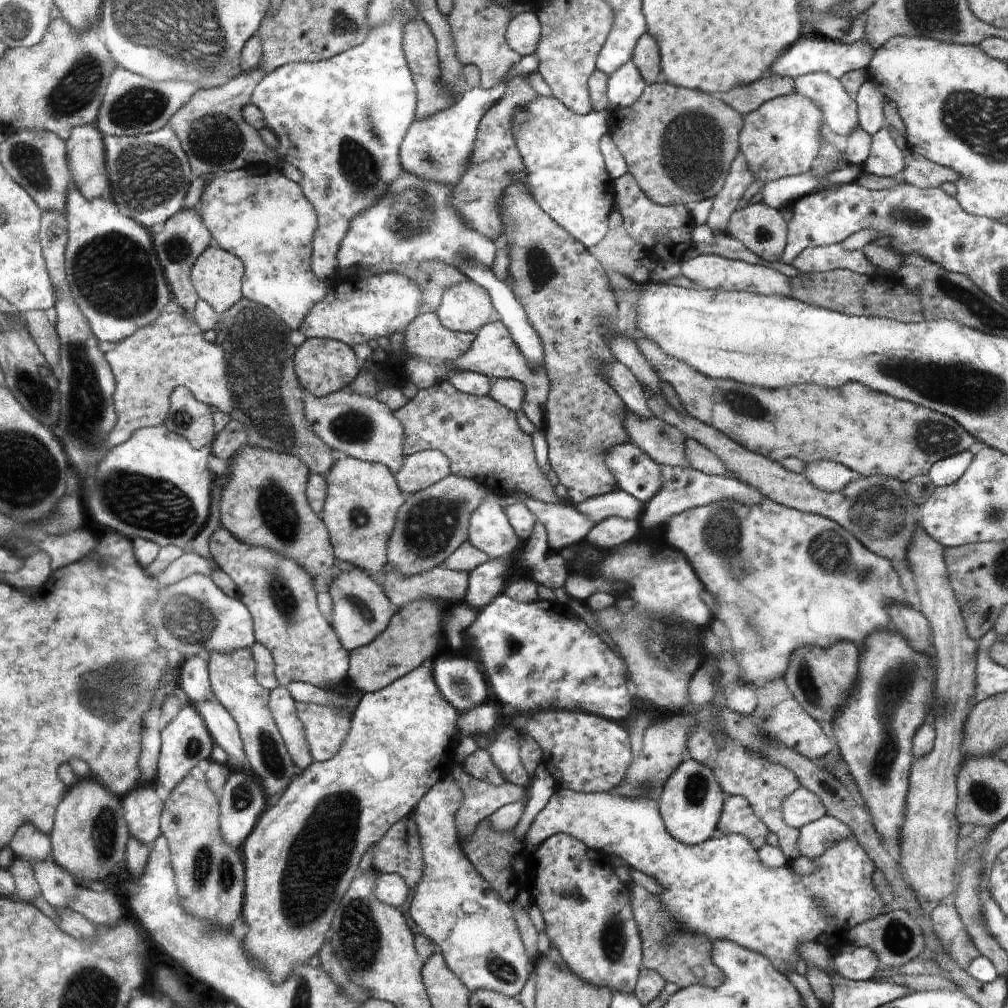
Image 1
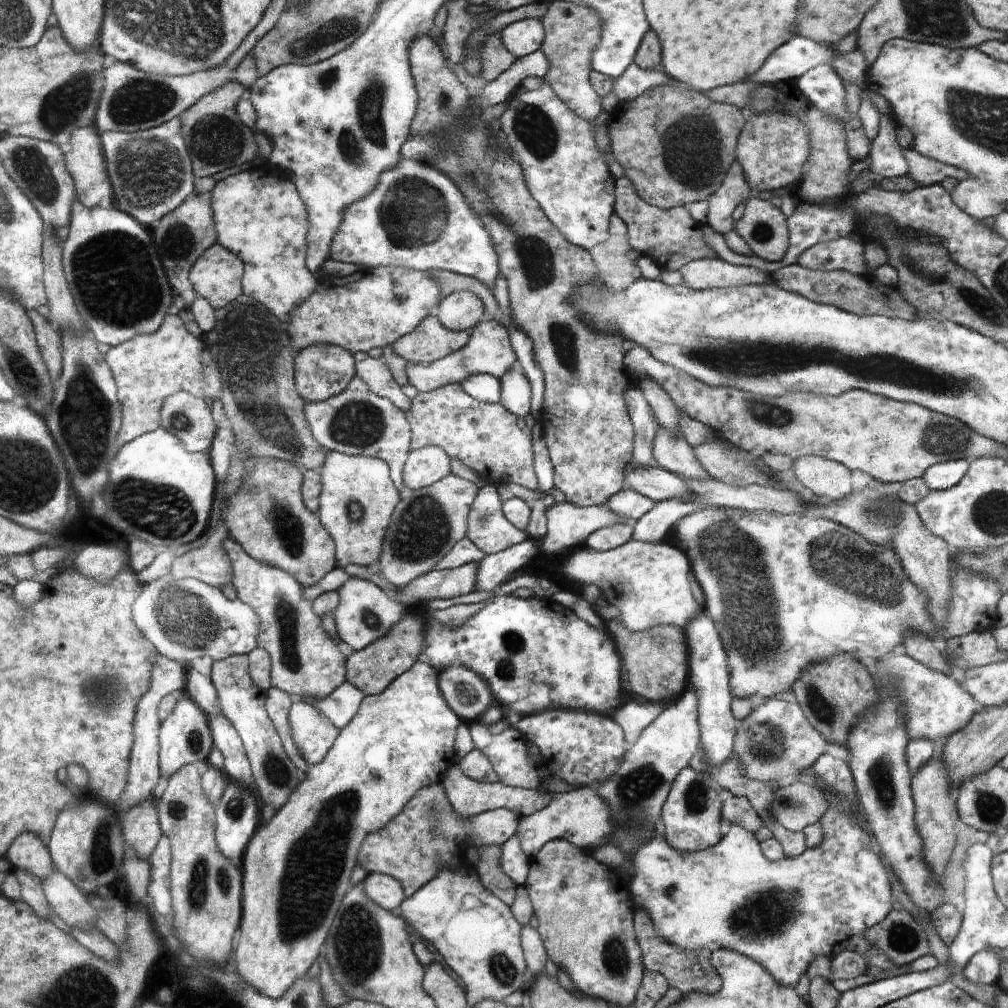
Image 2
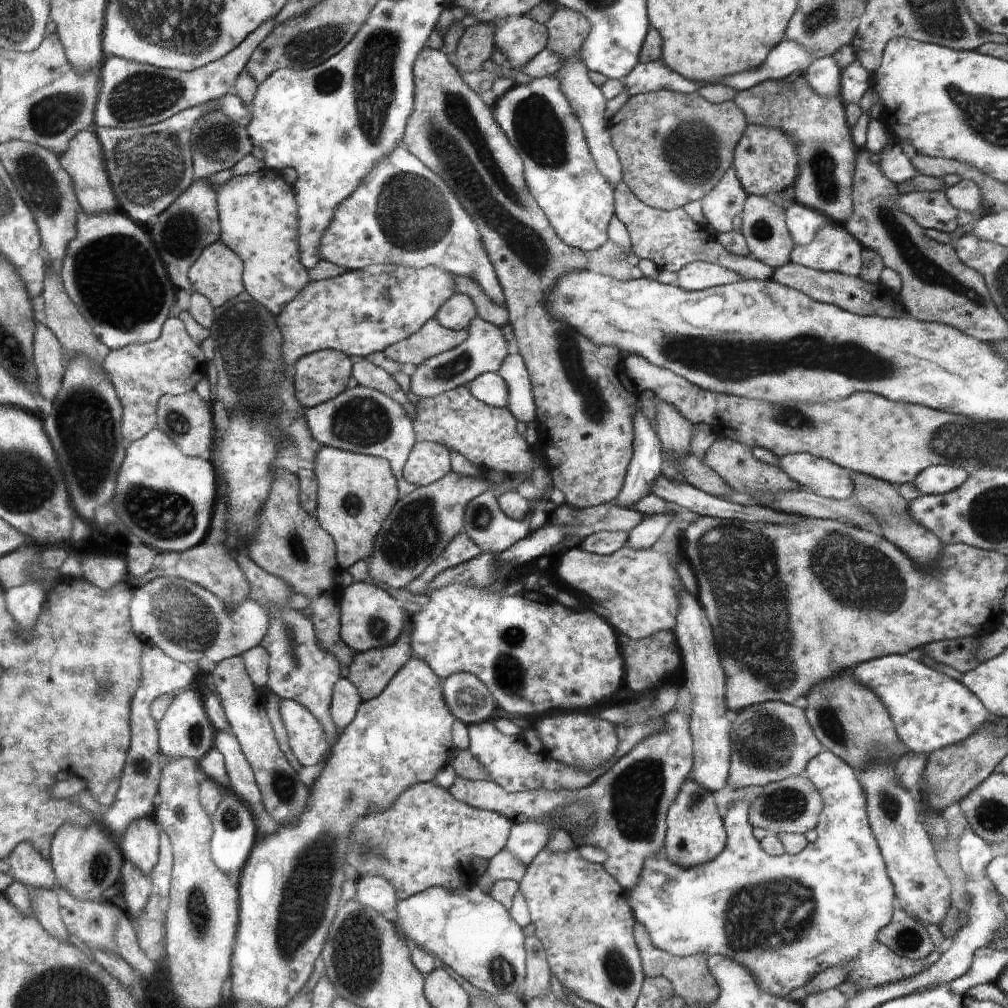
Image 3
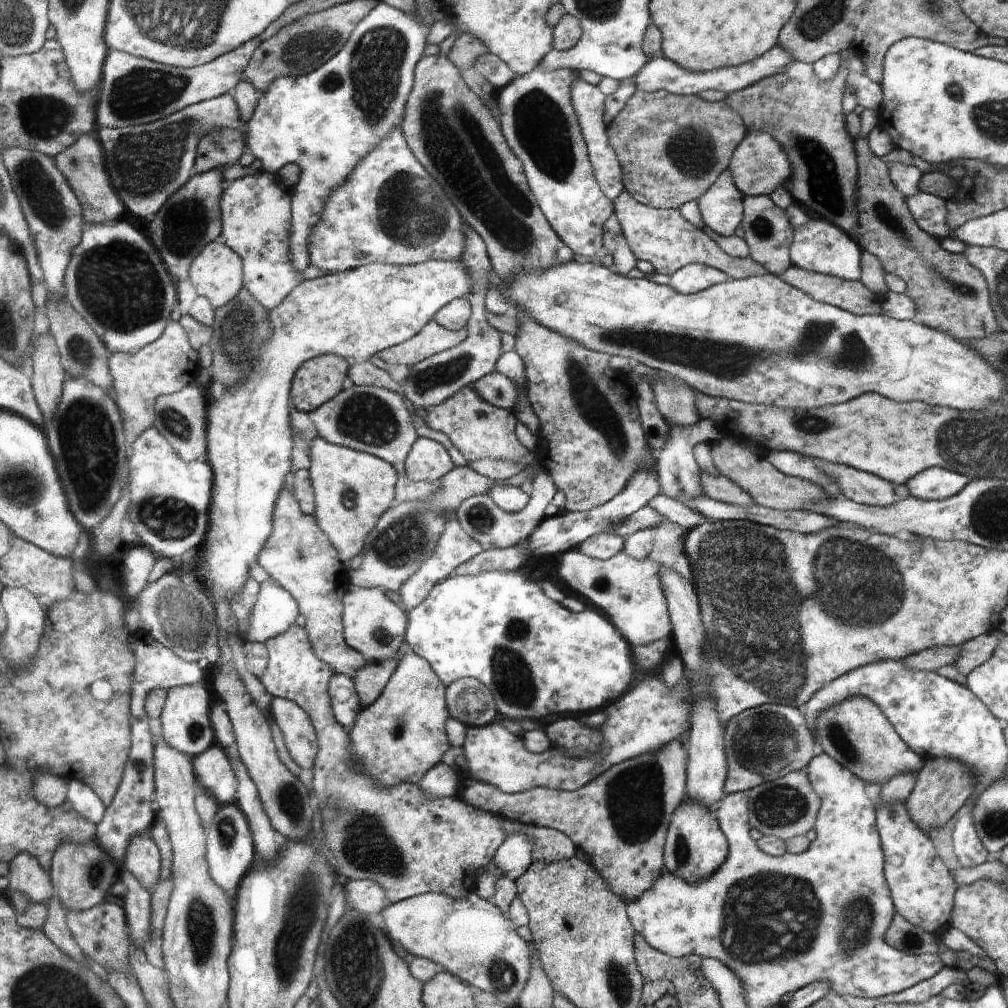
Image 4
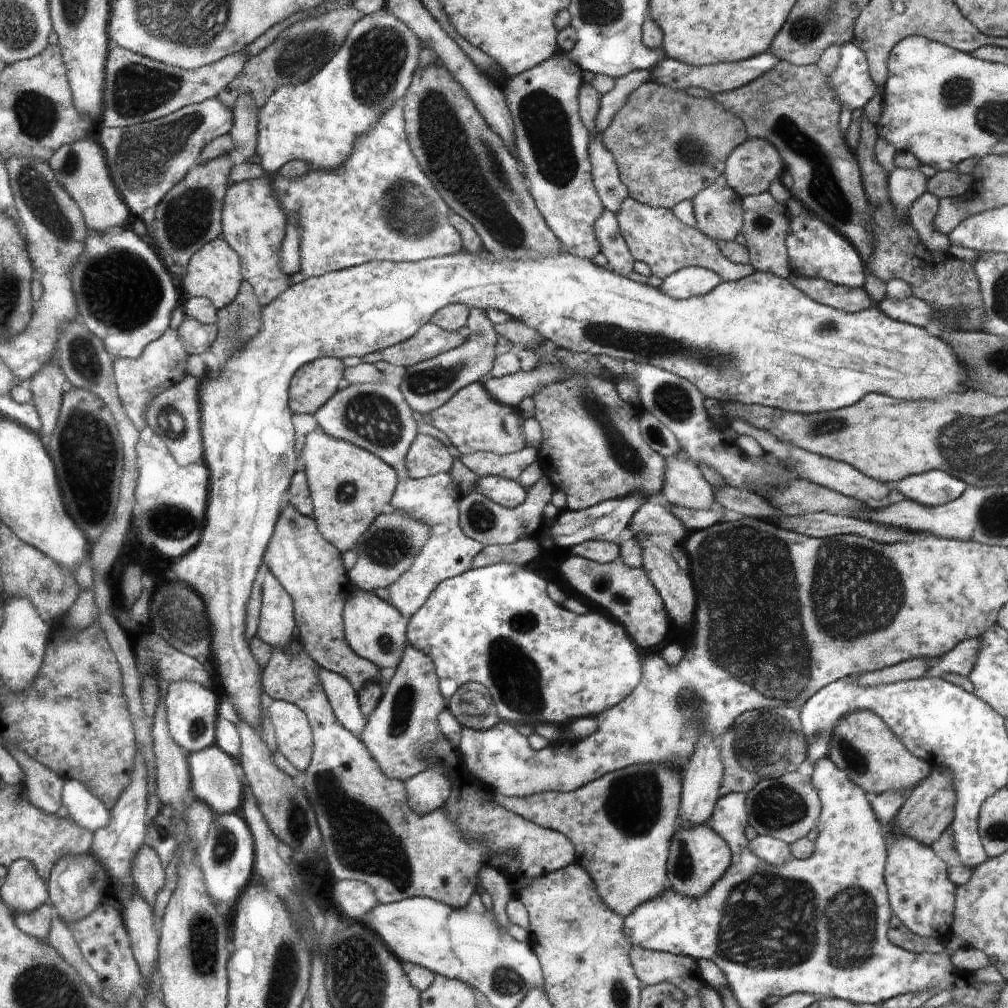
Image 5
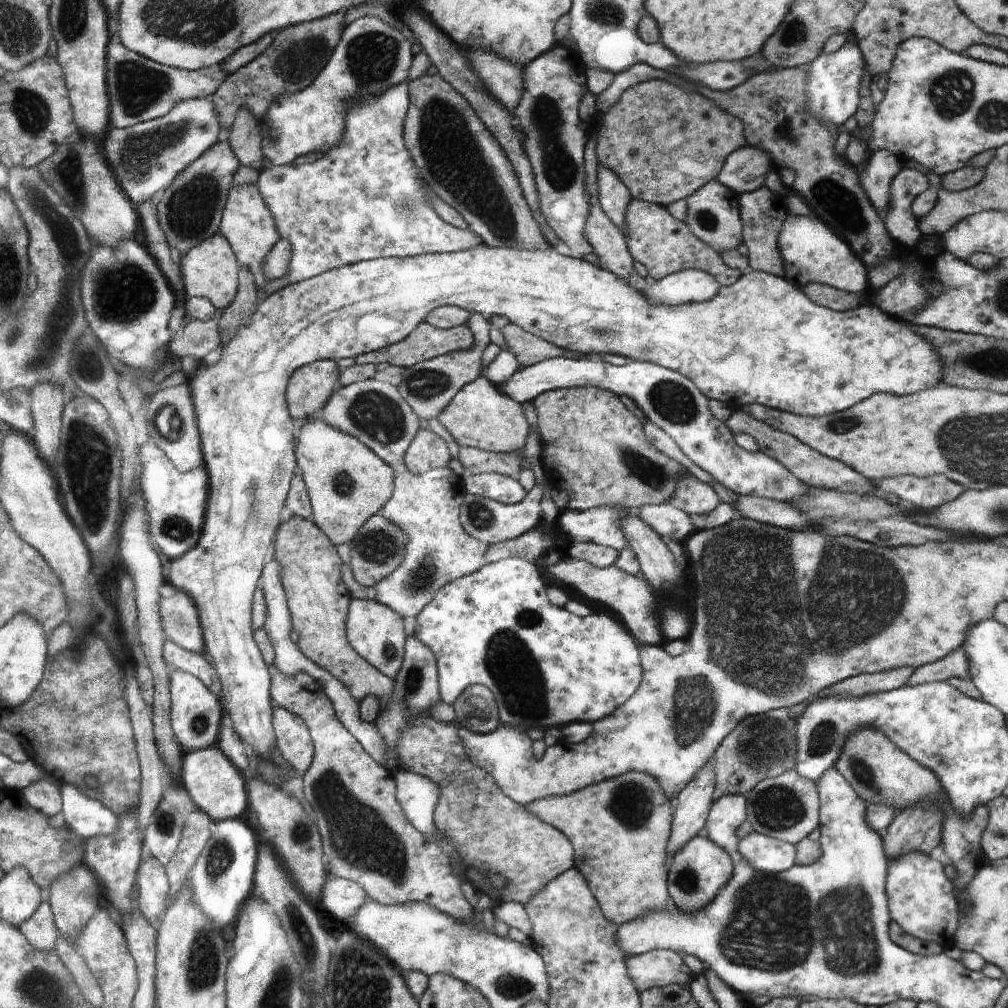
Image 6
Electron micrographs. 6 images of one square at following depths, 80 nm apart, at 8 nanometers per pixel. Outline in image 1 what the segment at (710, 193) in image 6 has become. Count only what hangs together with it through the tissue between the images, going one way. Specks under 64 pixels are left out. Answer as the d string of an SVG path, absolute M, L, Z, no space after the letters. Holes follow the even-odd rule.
M739 151L738 156L731 165L726 184L720 192L712 198L711 211L707 218L707 225L714 233L726 230L730 216L738 206L739 200L755 178L745 156Z

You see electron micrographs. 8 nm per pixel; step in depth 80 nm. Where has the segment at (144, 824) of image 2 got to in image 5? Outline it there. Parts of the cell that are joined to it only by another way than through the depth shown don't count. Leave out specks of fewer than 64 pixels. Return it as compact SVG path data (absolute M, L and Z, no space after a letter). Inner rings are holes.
M143 846L140 850L130 881L135 884L137 893L142 894L142 900L154 908L156 894L164 888L167 879L158 854L150 846Z

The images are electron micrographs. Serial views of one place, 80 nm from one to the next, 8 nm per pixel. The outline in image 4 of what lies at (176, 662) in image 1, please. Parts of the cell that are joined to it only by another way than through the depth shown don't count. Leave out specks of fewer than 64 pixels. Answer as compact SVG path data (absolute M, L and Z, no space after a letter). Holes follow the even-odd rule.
M177 572L167 573L155 583L146 585L133 602L139 607L143 626L138 633L152 635L177 657L188 662L216 662L220 649L216 641L215 608L204 584L196 580L187 584ZM272 577L260 583L258 598L250 610L249 629L244 642L266 643L296 622L299 603Z

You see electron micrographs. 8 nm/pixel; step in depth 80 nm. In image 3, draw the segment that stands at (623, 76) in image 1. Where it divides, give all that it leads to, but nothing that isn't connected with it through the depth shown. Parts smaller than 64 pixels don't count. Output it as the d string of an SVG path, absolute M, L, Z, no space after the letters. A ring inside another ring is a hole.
M662 61L640 62L622 81L630 97L659 90L688 94L704 86L685 79L678 72L668 68Z

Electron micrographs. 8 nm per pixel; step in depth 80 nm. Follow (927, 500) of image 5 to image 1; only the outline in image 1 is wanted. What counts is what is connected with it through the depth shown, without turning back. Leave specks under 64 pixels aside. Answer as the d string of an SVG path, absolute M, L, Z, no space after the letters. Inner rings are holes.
M963 450L962 453L935 462L927 474L928 478L932 480L936 487L955 483L967 472L968 465L971 464L976 452Z

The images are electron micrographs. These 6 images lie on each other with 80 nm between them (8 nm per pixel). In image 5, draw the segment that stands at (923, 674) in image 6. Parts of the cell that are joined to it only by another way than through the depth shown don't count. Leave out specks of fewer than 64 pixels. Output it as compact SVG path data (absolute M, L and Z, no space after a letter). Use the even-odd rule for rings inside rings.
M982 637L962 641L950 652L943 654L926 675L941 677L944 673L956 673L968 677L982 648Z

